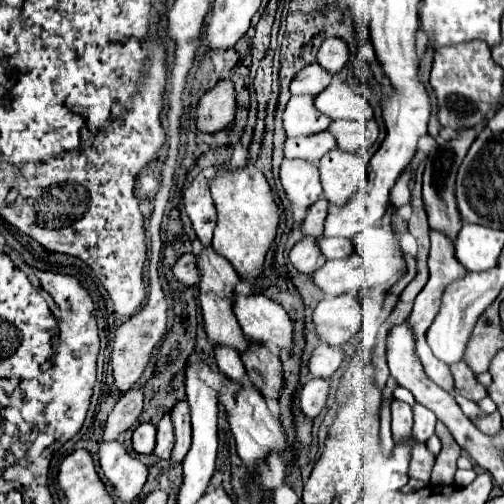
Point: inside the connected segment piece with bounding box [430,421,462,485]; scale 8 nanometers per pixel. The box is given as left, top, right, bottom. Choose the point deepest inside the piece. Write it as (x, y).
(443, 471)

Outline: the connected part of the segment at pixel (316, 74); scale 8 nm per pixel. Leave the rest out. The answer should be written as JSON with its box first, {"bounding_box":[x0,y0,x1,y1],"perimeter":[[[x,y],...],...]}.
{"bounding_box":[290,63,332,97],"perimeter":[[[312,63],[304,67],[290,83],[290,93],[292,95],[312,95],[316,97],[320,91],[324,91],[332,81],[332,75],[324,71],[318,63]]]}

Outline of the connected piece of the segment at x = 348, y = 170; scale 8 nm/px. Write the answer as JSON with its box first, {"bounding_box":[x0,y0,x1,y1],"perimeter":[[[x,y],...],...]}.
{"bounding_box":[318,149,368,207],"perimeter":[[[334,149],[320,159],[318,171],[326,201],[340,207],[358,193],[368,177],[368,165],[356,153],[344,153],[340,149]]]}

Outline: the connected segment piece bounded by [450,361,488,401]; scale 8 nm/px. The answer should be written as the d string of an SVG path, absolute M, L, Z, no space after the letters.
M460 361L456 365L450 365L450 371L454 375L458 395L462 395L462 397L466 397L470 401L480 401L480 399L484 399L488 395L486 387L476 381L476 375L472 373L472 369L464 361Z

